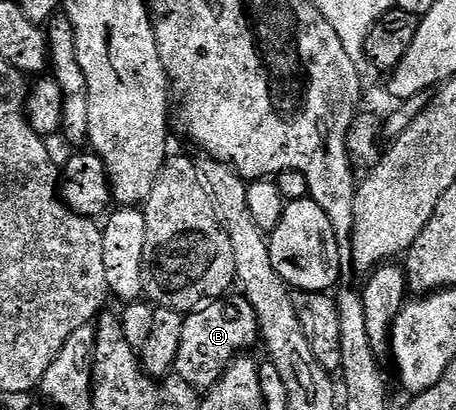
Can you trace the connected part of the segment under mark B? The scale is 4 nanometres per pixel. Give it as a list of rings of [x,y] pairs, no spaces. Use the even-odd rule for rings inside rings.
[[[213,300],[184,317],[174,373],[192,389],[211,389],[237,357],[248,351],[252,344],[257,344],[260,328],[248,301],[228,300]]]

